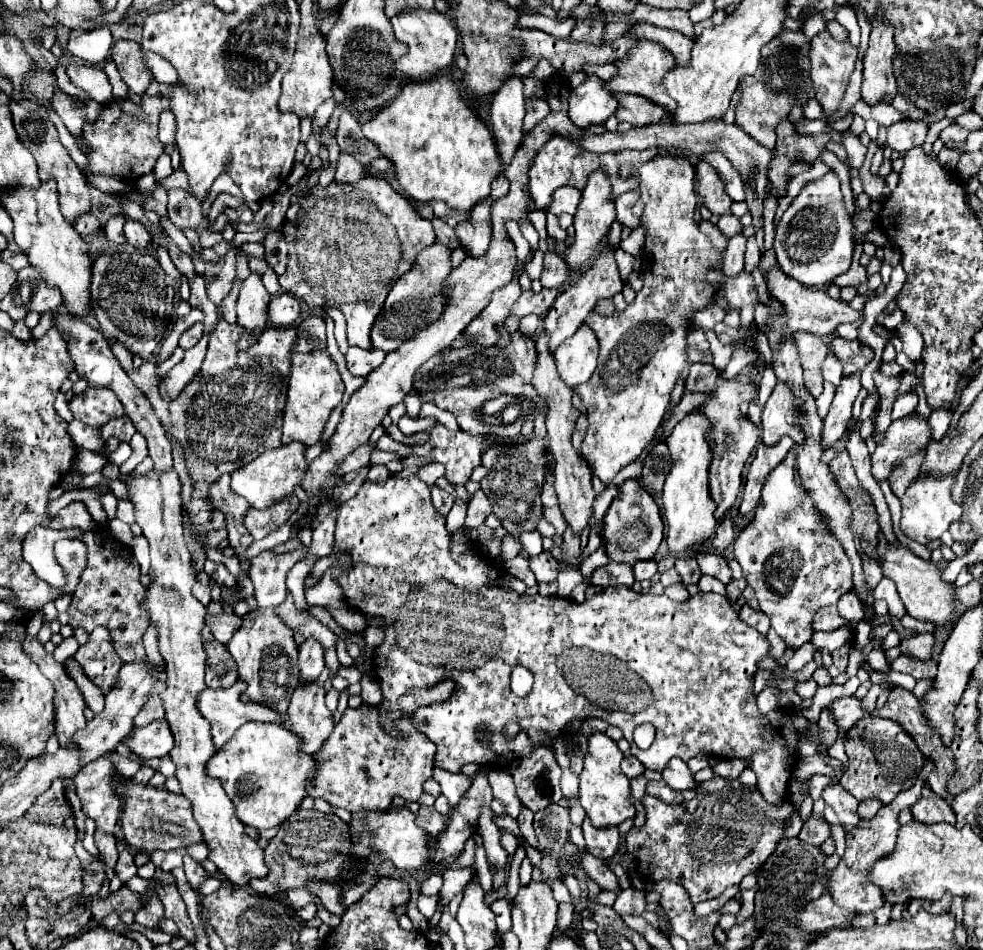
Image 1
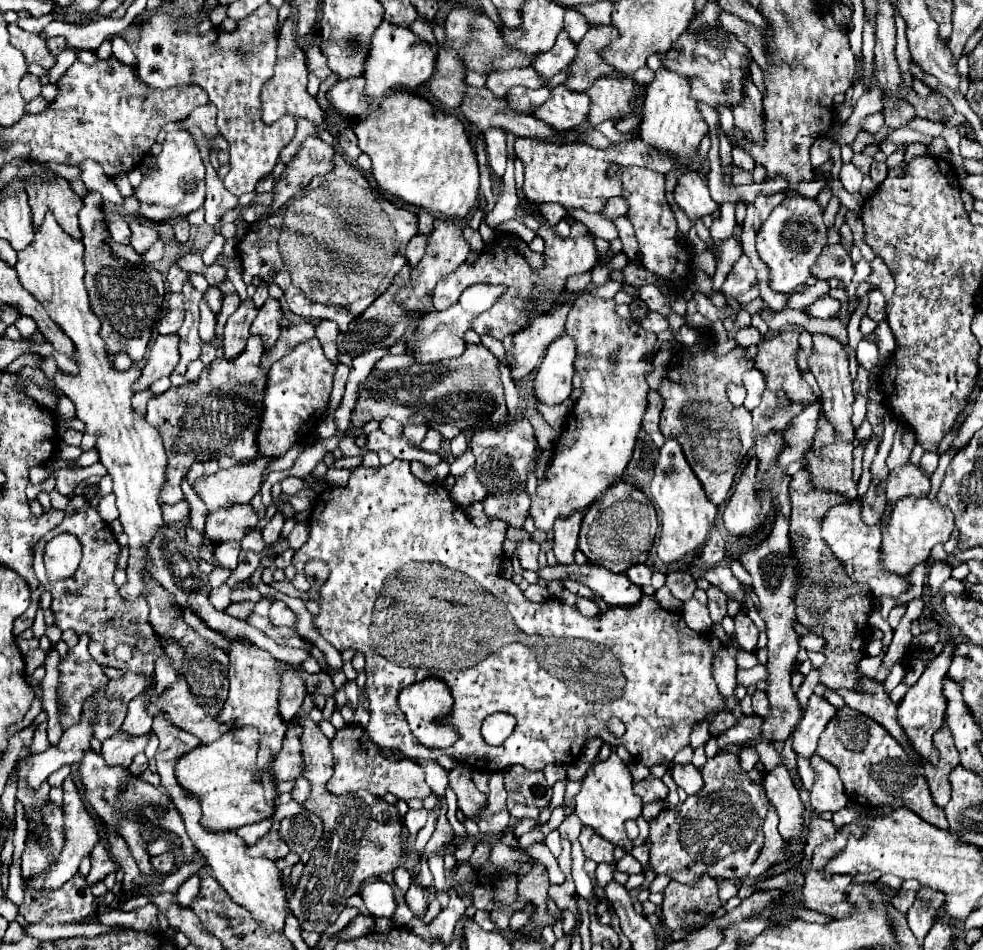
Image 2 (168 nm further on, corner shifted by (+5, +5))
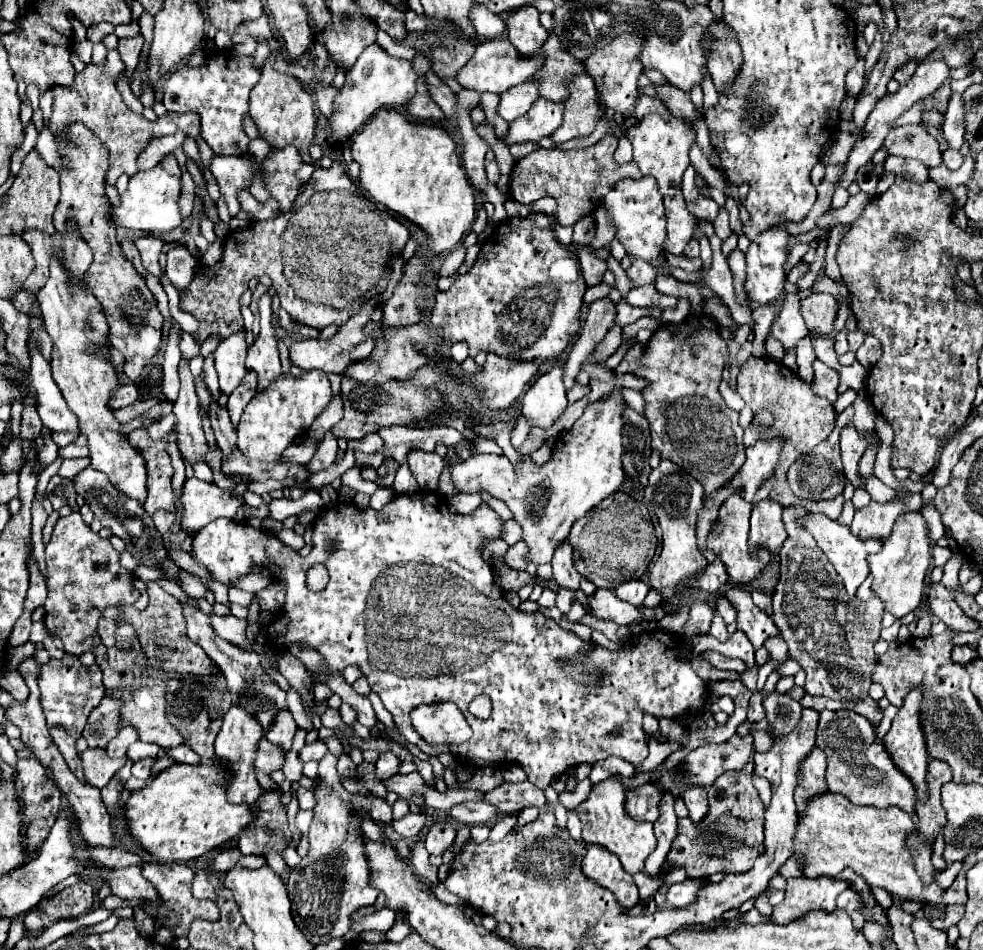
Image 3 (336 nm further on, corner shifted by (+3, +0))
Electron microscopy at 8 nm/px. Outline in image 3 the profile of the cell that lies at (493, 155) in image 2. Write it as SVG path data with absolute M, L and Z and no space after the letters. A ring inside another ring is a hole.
M492 149L486 153L486 163L484 163L484 167L486 167L486 179L496 185L498 179L500 179L500 169L498 169L498 165L496 165L496 157L494 157Z

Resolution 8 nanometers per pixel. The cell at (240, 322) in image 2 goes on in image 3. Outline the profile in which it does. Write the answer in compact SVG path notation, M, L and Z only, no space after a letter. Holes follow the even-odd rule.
M238 331L224 339L214 351L214 367L218 371L220 393L230 395L246 375L244 357L246 357L246 333Z

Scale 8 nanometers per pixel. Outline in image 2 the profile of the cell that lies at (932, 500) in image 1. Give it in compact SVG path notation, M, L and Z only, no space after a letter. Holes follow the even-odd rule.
M904 496L892 510L882 542L882 568L894 574L908 574L914 564L926 560L936 544L944 544L954 530L954 514L928 496Z

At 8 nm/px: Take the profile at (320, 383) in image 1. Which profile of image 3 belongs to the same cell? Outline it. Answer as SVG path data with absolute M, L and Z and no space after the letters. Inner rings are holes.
M304 371L298 379L292 375L278 377L266 391L256 393L256 397L246 405L236 429L236 447L250 459L280 461L282 451L310 429L312 421L326 409L330 399L330 383L322 371Z

